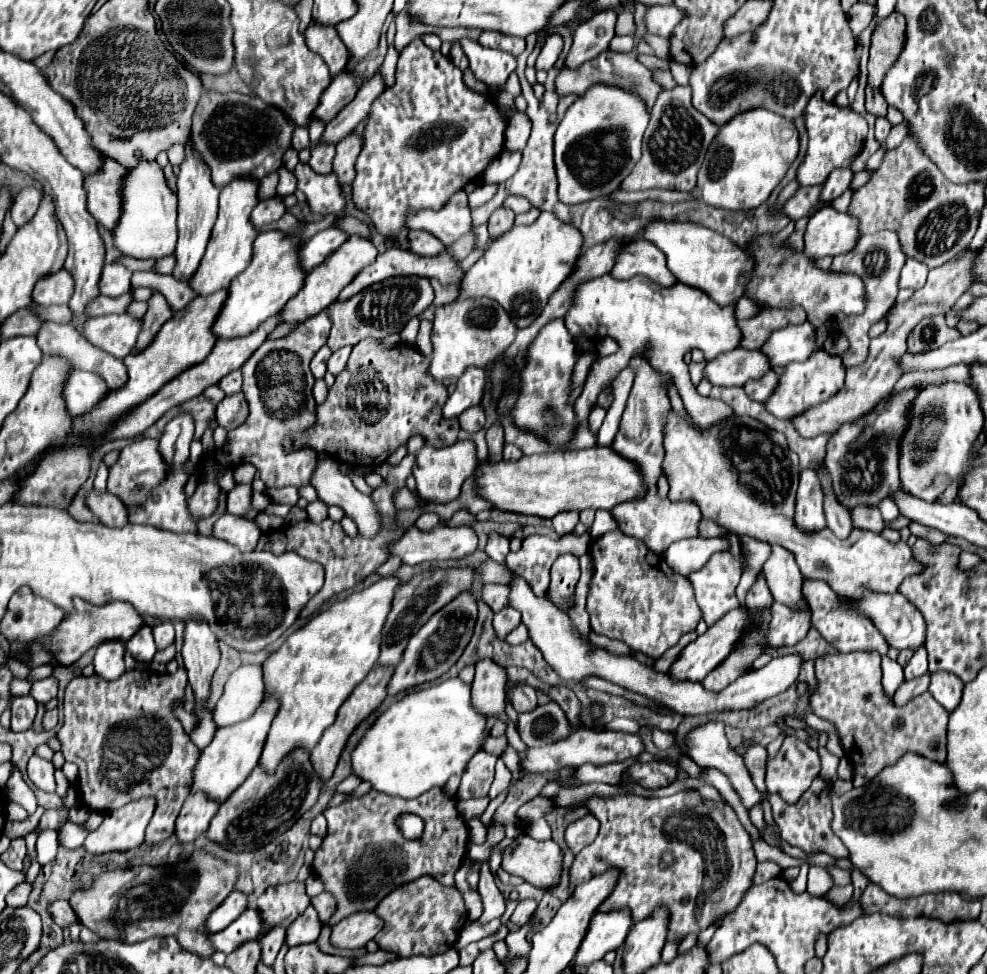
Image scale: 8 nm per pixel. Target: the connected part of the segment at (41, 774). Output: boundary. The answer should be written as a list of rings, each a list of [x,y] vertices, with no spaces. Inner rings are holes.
[[[34,754],[28,761],[27,774],[36,788],[40,788],[44,792],[54,792],[56,790],[52,762],[42,760],[42,758]]]

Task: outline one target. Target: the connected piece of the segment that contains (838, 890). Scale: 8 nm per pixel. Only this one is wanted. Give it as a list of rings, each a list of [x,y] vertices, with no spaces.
[[[852,884],[843,887],[834,885],[825,895],[825,898],[836,905],[842,906],[852,898],[853,891]]]

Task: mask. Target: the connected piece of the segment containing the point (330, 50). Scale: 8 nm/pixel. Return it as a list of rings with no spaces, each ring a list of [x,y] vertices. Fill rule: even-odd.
[[[310,24],[304,36],[308,48],[326,62],[332,76],[340,74],[348,66],[350,52],[334,28],[322,28],[320,24]]]

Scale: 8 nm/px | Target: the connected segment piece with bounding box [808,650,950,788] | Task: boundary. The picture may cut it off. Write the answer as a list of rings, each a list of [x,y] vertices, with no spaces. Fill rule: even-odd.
[[[858,650],[850,654],[826,654],[814,662],[818,684],[810,692],[808,702],[818,718],[834,724],[846,758],[850,754],[854,766],[852,784],[856,788],[868,784],[882,768],[892,766],[908,752],[940,764],[946,758],[946,724],[950,714],[930,696],[930,692],[914,696],[904,706],[896,706],[882,690],[881,660],[876,651]],[[848,742],[852,744],[850,752]]]

